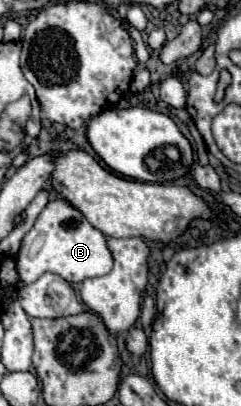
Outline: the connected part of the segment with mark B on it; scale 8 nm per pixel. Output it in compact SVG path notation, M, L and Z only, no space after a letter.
M51 199L47 203L47 207L37 217L33 229L23 237L19 253L17 253L17 273L19 273L23 283L33 283L43 273L55 273L55 275L63 277L69 283L81 283L89 277L107 275L111 269L113 269L113 257L107 249L105 235L101 231L97 231L95 227L91 227L91 223L63 199Z

